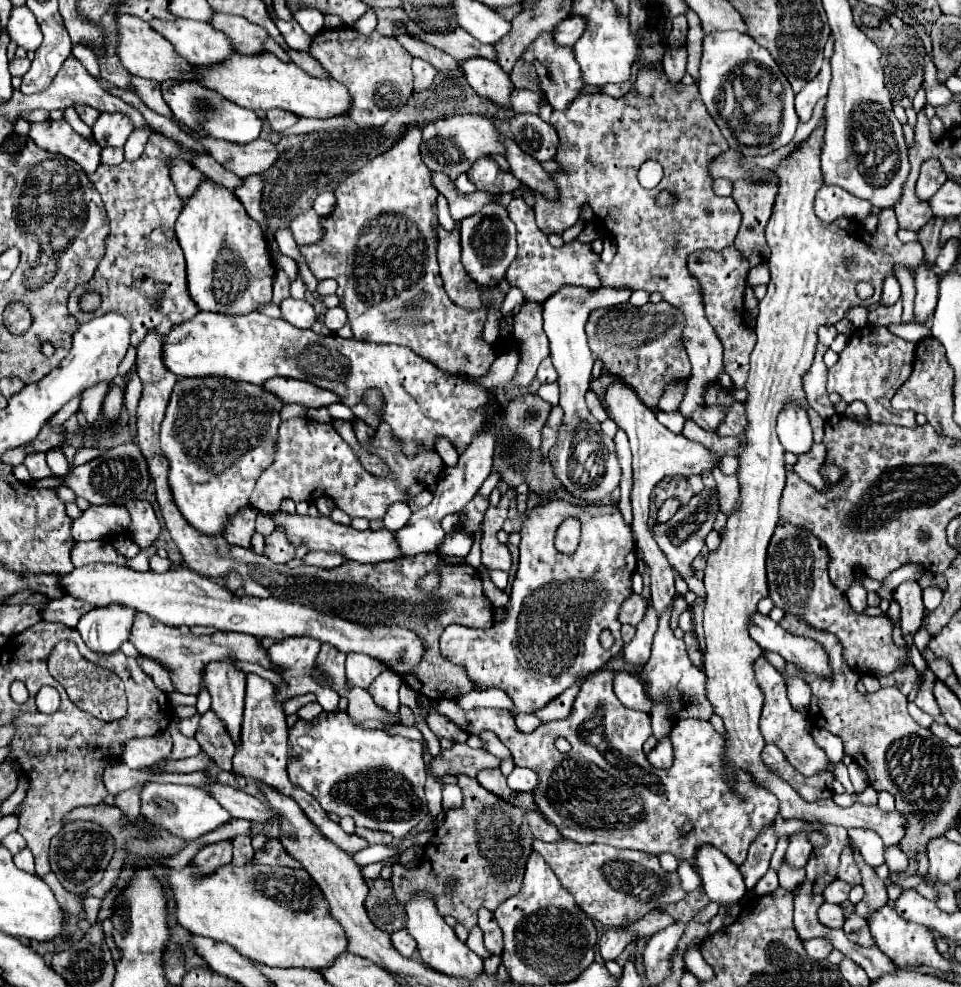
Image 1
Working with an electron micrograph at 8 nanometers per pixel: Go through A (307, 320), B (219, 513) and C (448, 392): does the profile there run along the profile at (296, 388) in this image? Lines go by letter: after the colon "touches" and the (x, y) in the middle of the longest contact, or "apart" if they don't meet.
A: apart
B: touches (273, 393)
C: touches (306, 381)

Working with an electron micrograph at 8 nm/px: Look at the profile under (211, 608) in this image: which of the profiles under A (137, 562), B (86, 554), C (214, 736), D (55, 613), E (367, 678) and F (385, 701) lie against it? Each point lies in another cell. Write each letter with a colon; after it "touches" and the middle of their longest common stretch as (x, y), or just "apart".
A: touches (136, 569)
B: touches (101, 563)
C: apart
D: touches (81, 599)
E: touches (368, 656)
F: touches (393, 673)

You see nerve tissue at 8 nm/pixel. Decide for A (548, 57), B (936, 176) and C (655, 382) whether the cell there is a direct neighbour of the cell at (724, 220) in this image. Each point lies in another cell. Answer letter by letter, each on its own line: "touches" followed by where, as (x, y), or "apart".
A: touches (569, 106)
B: apart
C: touches (681, 335)

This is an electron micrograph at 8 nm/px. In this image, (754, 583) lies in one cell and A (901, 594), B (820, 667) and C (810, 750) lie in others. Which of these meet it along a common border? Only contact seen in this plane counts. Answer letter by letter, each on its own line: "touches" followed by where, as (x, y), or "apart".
A: apart
B: touches (750, 635)
C: touches (763, 699)

